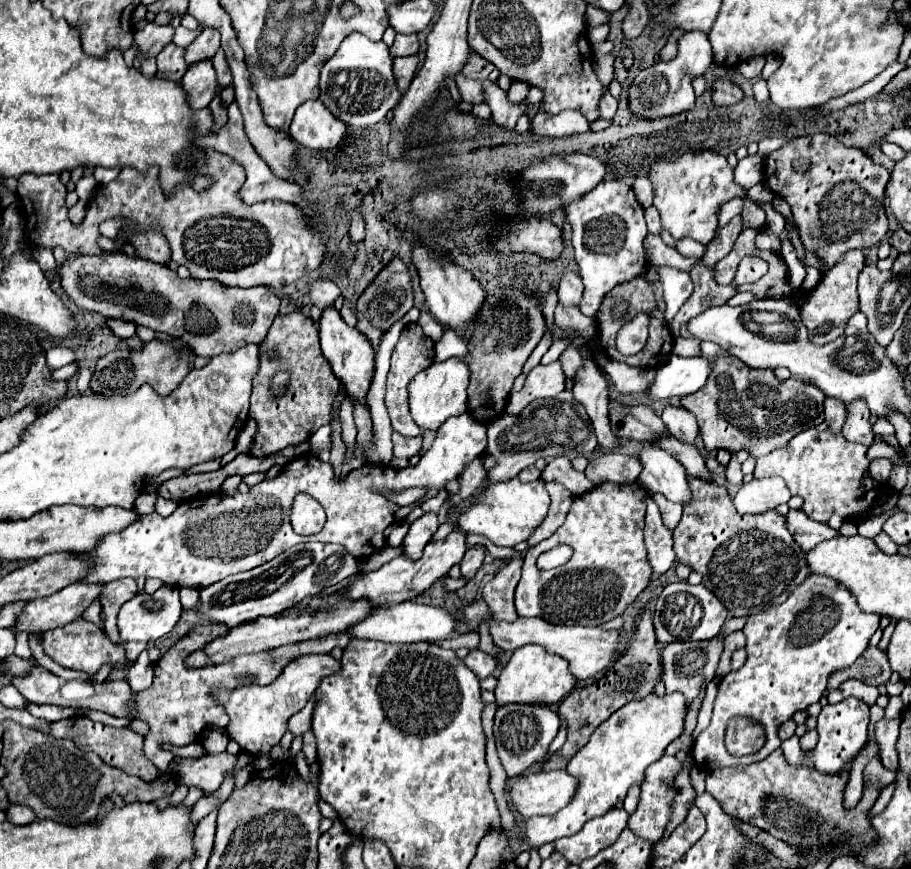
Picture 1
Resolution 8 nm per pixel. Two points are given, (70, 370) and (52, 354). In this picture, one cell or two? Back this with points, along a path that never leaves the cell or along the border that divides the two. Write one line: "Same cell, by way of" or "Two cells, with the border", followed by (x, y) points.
Two cells, with the border (52, 371), (55, 371), (57, 369), (64, 367), (65, 365), (75, 362)

